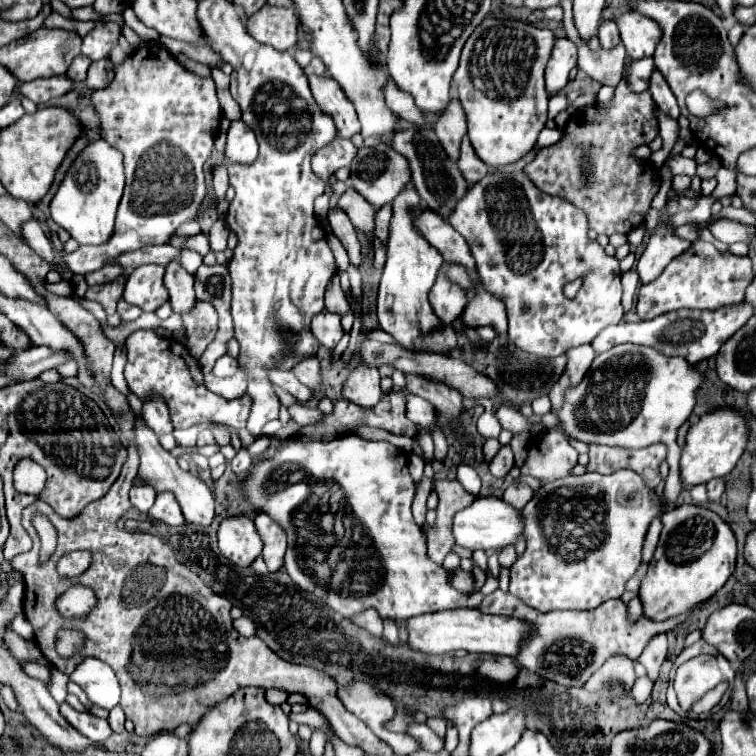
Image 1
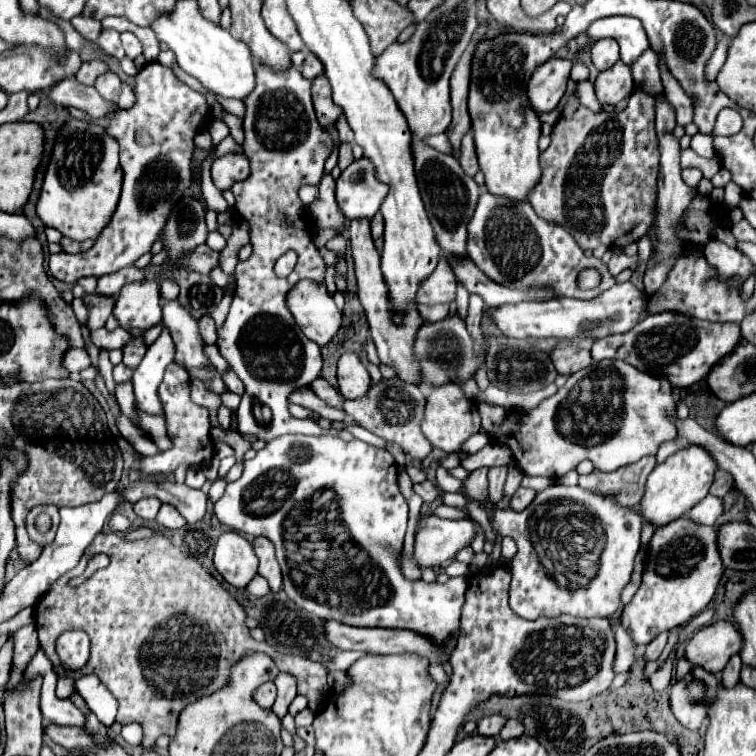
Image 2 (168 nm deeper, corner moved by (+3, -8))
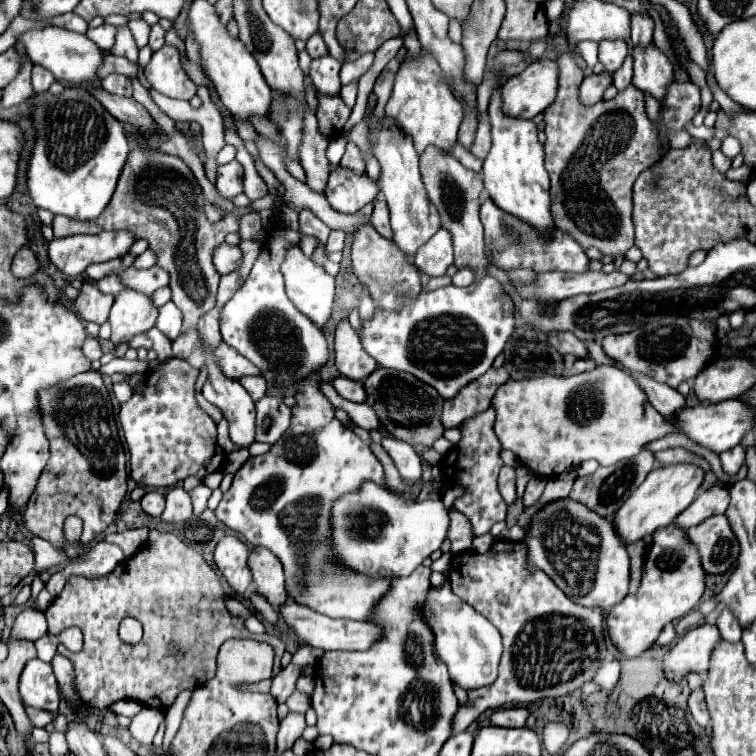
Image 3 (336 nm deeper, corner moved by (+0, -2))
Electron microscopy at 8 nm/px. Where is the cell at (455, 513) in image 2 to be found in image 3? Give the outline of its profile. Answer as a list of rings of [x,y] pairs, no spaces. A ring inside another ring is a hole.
[[[454,507],[450,509],[450,533],[448,533],[448,539],[452,543],[452,553],[454,555],[472,549],[474,533],[472,533],[470,521],[460,511],[456,511]]]

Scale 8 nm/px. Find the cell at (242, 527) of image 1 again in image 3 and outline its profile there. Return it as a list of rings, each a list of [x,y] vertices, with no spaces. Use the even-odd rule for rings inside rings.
[[[226,535],[218,541],[214,551],[214,561],[228,585],[238,593],[244,595],[252,585],[252,573],[248,567],[248,545],[240,541],[236,535]]]

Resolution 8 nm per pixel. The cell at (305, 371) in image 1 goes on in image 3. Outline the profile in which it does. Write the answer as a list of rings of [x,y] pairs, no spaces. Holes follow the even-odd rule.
[[[336,377],[332,381],[334,389],[338,391],[340,397],[348,399],[348,401],[354,401],[354,403],[362,403],[366,399],[366,393],[364,393],[364,387],[362,383],[352,383],[352,379],[344,379],[344,377]]]

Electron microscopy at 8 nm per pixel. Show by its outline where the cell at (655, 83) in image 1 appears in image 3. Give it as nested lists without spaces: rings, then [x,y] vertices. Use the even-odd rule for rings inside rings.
[[[642,15],[632,17],[632,45],[642,45],[642,47],[652,45],[652,31],[654,31],[654,21],[650,17]]]

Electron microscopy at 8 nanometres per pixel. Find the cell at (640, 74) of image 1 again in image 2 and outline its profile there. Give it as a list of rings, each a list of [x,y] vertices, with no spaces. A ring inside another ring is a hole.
[[[617,61],[615,67],[601,71],[595,79],[595,95],[603,105],[617,105],[633,91],[633,77],[629,65]]]

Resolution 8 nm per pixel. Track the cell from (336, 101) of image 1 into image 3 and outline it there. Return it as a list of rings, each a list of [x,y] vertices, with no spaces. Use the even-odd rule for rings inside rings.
[[[326,55],[324,59],[314,59],[312,65],[310,65],[310,79],[316,87],[318,93],[322,95],[328,95],[328,97],[336,97],[340,95],[340,89],[342,89],[342,83],[340,83],[340,61]]]

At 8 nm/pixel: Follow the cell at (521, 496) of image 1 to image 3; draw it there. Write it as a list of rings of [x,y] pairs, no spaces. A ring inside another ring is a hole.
[[[532,477],[532,479],[528,481],[526,491],[524,491],[524,497],[522,497],[522,499],[524,499],[524,505],[526,505],[526,507],[534,505],[534,503],[542,497],[544,487],[546,487],[546,477]]]

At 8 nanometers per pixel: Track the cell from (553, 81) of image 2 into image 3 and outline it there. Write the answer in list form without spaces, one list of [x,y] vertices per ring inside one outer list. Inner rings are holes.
[[[538,59],[530,63],[520,75],[514,75],[502,85],[504,113],[532,119],[546,111],[556,99],[558,77],[560,73],[554,59]]]

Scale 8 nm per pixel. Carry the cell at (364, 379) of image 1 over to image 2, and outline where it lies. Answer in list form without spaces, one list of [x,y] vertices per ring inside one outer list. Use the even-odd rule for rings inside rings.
[[[343,353],[337,363],[339,391],[345,399],[363,397],[369,391],[371,377],[355,353]]]

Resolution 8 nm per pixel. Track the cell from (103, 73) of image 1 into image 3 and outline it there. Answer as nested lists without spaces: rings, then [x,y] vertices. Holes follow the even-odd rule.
[[[112,73],[108,75],[104,81],[102,81],[102,87],[108,91],[108,93],[114,93],[114,95],[122,95],[122,97],[132,97],[132,83],[126,75],[118,75],[118,73]]]

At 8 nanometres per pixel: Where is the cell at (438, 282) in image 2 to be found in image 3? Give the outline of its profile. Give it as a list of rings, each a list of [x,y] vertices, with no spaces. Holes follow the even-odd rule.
[[[442,229],[416,253],[416,267],[420,273],[424,273],[428,277],[446,275],[446,271],[452,263],[454,263],[452,239],[450,239],[448,231],[442,231]]]

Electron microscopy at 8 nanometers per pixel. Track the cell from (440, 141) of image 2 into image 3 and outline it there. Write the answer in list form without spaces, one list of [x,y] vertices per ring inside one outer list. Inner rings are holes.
[[[456,141],[456,145],[452,147],[452,155],[454,155],[464,167],[468,167],[468,169],[472,169],[472,171],[480,171],[480,169],[482,169],[482,161],[476,159],[466,147],[462,147],[460,141]]]

